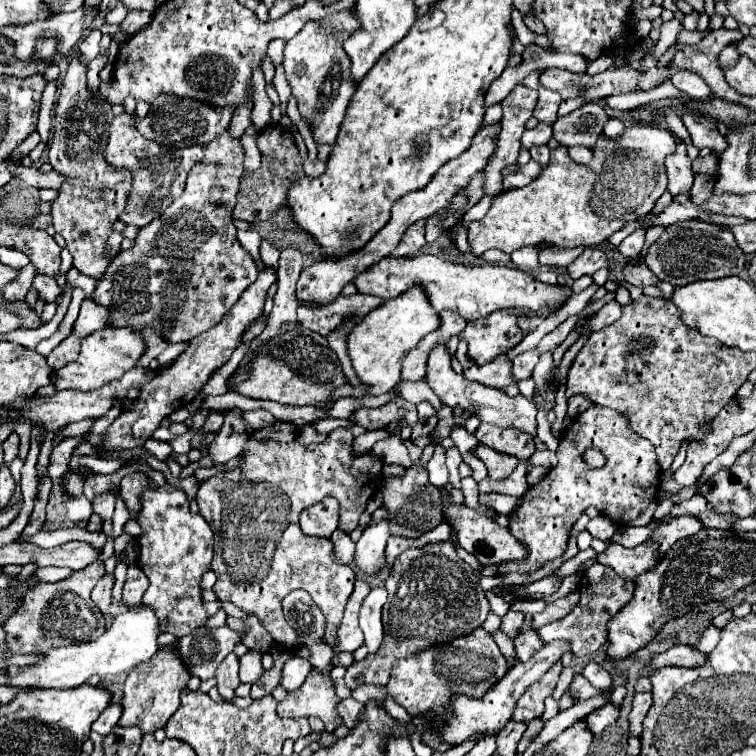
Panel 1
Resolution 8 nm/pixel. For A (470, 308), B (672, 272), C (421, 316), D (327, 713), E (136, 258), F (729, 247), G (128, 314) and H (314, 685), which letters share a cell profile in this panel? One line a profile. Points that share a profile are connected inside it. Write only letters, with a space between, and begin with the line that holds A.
A
B F
C
D H
E G

